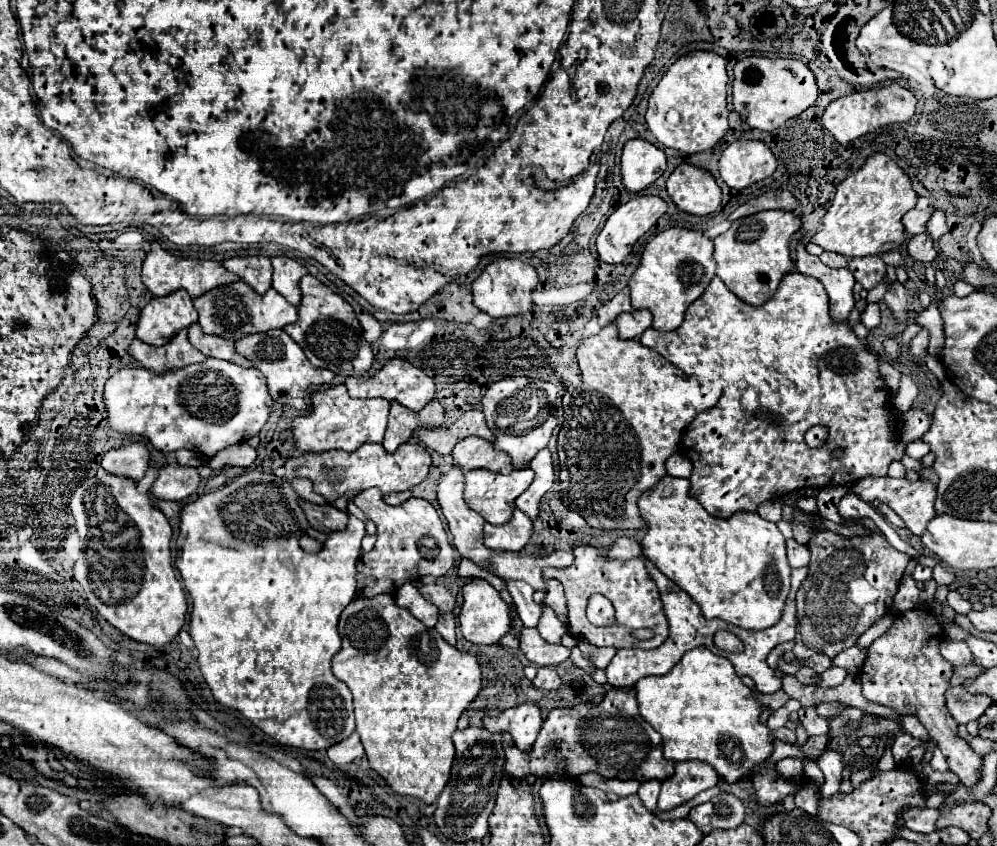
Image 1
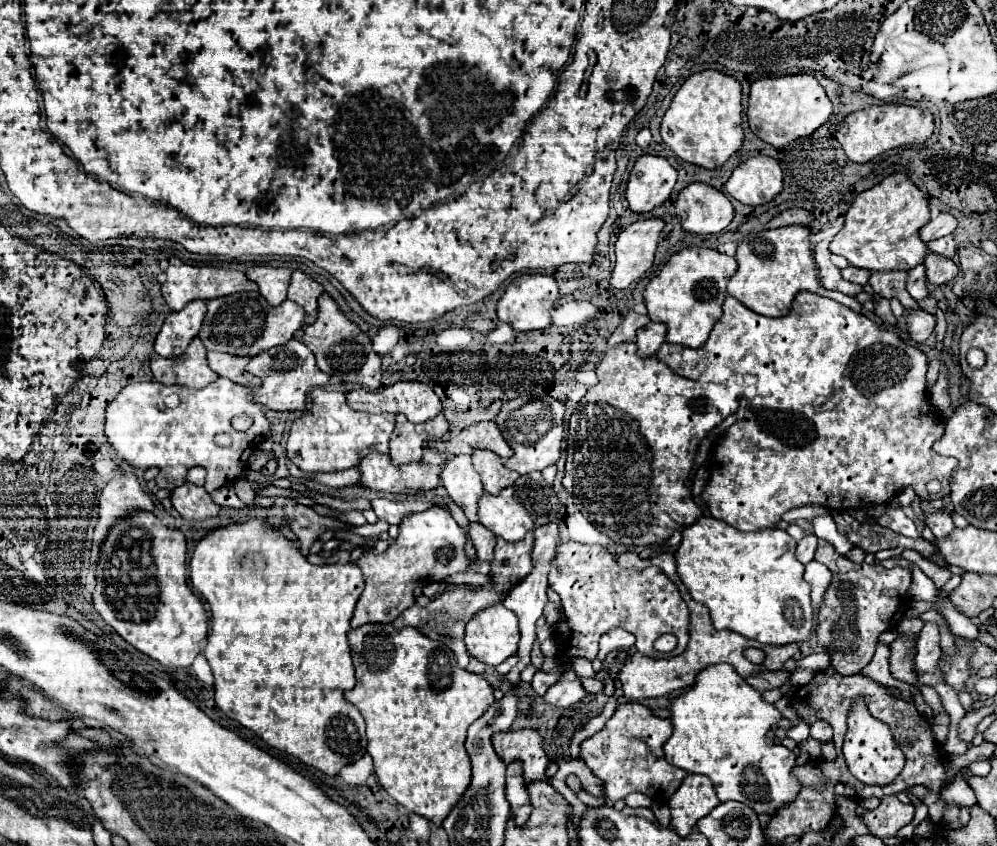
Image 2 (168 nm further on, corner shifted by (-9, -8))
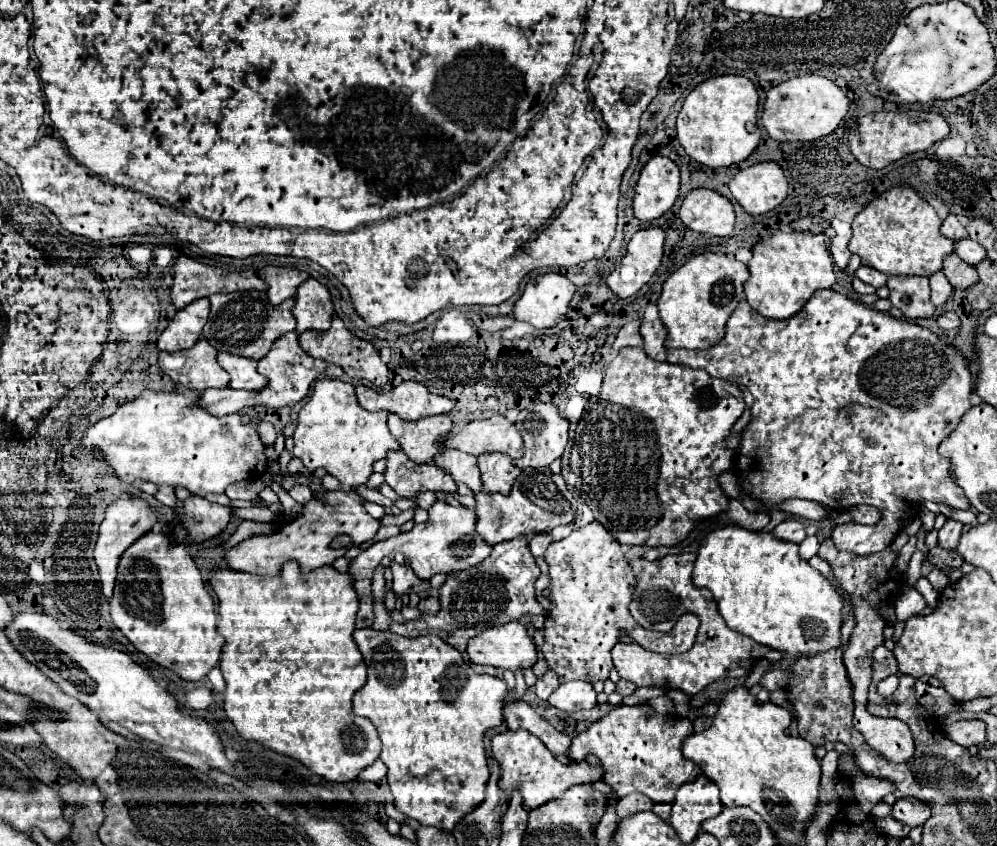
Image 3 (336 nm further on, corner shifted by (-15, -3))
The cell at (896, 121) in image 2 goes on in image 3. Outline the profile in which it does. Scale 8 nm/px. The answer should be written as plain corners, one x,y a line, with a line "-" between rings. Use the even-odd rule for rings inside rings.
880,111
880,113
868,113
858,119
856,131
848,135
850,139
850,151
854,157
872,169
882,169
892,161
902,159
908,153
914,151
924,151
936,141
944,139
950,133
950,127
940,113
930,113
930,111
920,111
920,119
914,117
912,111

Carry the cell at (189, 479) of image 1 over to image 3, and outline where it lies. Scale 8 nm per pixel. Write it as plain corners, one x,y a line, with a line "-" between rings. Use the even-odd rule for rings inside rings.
190,495
184,501
184,515
176,517
174,521
182,523
188,529
190,539
202,541
218,535
228,525
230,517
232,517
230,507
210,503
200,495

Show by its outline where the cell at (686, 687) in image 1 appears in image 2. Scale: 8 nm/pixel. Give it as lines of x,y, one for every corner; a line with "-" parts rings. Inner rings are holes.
708,666
702,670
702,674
698,674
696,684
690,686
690,690
684,690
682,696
674,698
668,708
672,712
670,720
674,724
674,732
664,744
666,760
690,774
708,776
718,792
720,802
736,800
752,808
756,814
774,816
780,808
786,808
796,800
802,788
798,778
792,774
792,768
796,766
796,754
768,736
772,722
780,722
782,714
768,704
758,690
748,686
732,666

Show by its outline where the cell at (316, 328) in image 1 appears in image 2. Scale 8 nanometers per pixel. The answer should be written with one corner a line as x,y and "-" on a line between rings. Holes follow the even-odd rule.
324,294
318,300
318,318
316,318
316,322
306,326
306,328
300,328
294,334
294,338
304,342
314,352
316,364
322,372
326,372
330,376
338,376
340,380
346,378
346,382
362,384
370,390
380,388
380,378
382,378
380,356
372,350
370,338
340,312
336,302
328,294

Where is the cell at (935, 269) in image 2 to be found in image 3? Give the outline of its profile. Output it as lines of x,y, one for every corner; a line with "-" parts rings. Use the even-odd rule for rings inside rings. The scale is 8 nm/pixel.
950,253
948,257
944,257
944,265
942,265
942,273
946,275
948,283
954,289
968,289
978,281
978,273
972,265
964,263
956,253

